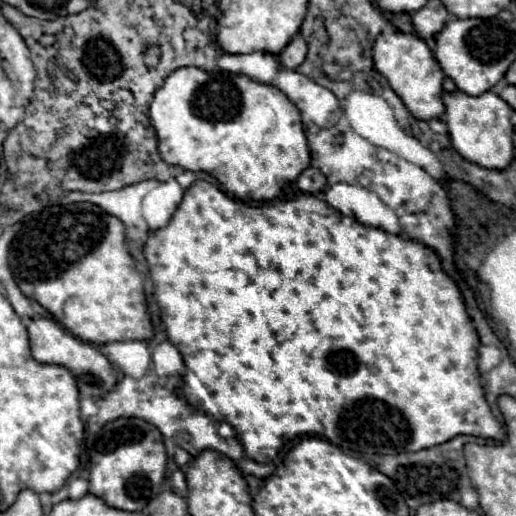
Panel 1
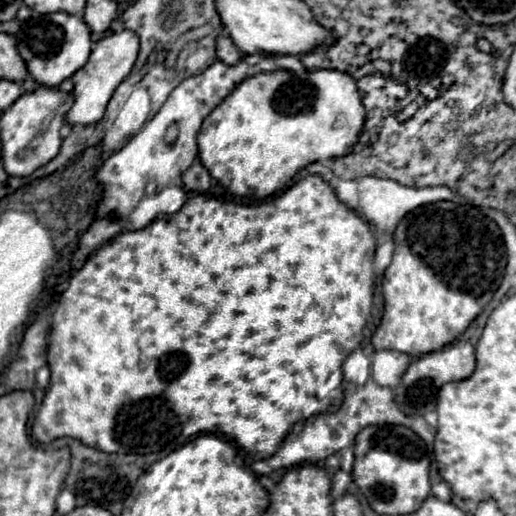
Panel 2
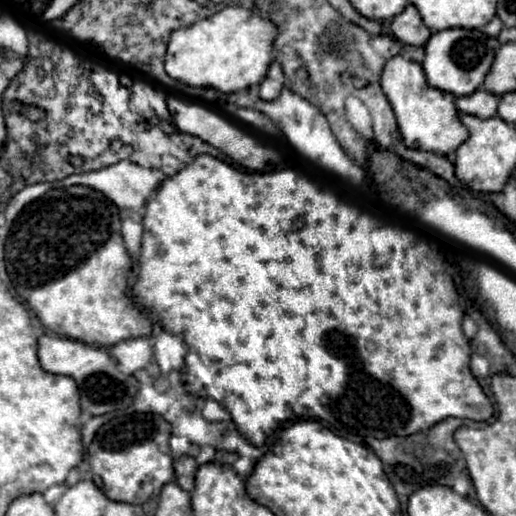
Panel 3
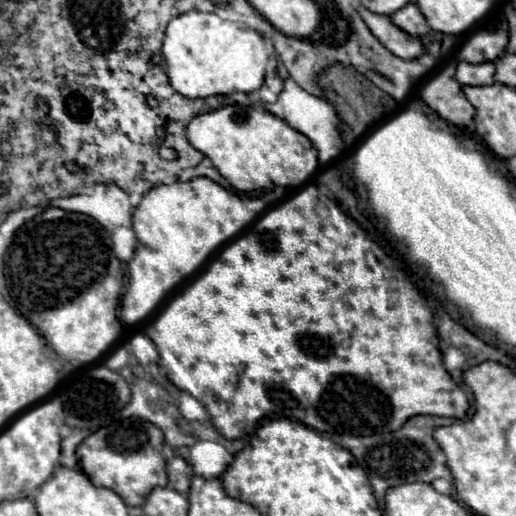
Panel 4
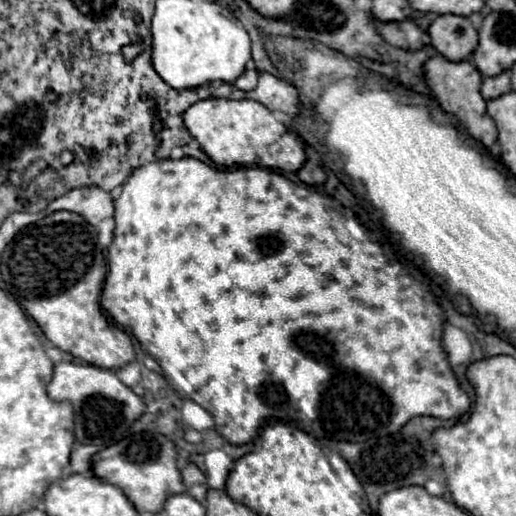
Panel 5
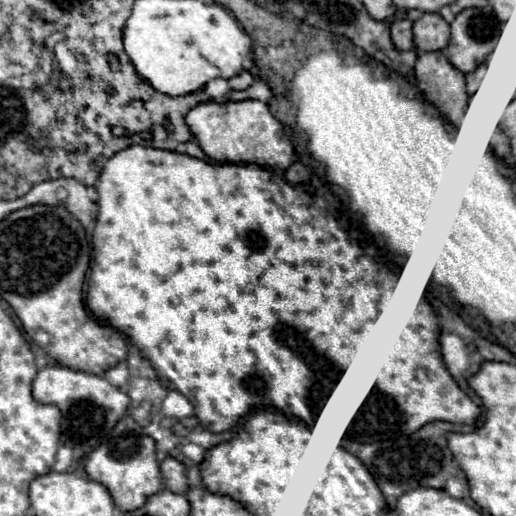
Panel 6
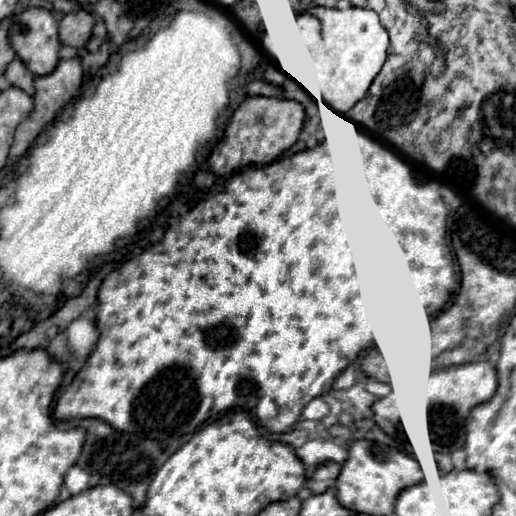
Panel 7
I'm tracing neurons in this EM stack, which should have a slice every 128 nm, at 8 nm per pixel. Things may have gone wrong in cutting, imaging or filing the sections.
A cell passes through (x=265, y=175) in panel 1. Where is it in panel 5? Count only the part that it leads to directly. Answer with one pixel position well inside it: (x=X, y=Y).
(x=235, y=132)

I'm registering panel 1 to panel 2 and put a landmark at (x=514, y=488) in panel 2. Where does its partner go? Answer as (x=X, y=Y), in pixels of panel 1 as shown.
(x=4, y=481)

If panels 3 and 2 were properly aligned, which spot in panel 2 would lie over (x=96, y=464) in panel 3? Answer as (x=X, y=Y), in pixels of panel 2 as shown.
(x=425, y=476)

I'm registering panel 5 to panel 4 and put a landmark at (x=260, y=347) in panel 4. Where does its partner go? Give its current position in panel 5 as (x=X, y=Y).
(x=261, y=354)

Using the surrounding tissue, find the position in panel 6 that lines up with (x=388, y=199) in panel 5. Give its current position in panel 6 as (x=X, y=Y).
(x=371, y=193)

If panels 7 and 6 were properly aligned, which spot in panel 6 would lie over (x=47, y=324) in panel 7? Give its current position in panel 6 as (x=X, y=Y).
(x=477, y=330)

